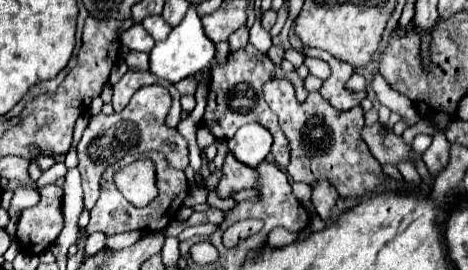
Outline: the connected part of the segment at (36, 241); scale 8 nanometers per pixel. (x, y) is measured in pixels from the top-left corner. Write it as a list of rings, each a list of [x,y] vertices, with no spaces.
[[[50,184],[40,188],[38,192],[40,202],[32,208],[24,208],[18,220],[18,242],[30,254],[40,254],[48,250],[64,228],[64,188]]]

